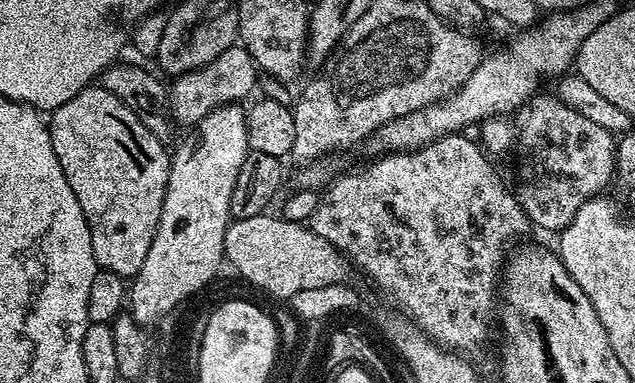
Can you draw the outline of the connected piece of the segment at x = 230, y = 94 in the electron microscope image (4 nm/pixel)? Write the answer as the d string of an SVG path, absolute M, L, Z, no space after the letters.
M234 43L210 65L190 73L182 73L167 93L167 105L173 108L173 117L190 127L196 126L209 113L216 114L224 105L244 102L244 97L259 85L259 70L253 57L240 44Z

